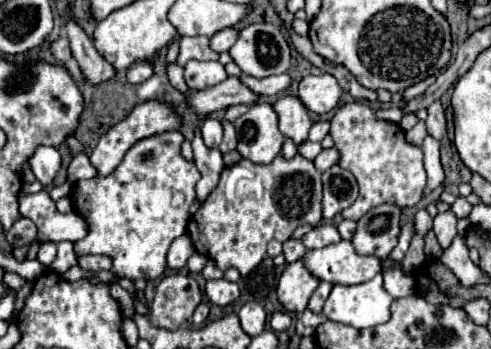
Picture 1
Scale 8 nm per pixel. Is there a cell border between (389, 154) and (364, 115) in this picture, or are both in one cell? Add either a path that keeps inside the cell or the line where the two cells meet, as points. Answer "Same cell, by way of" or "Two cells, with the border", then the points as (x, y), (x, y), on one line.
Same cell, by way of (377, 134)

